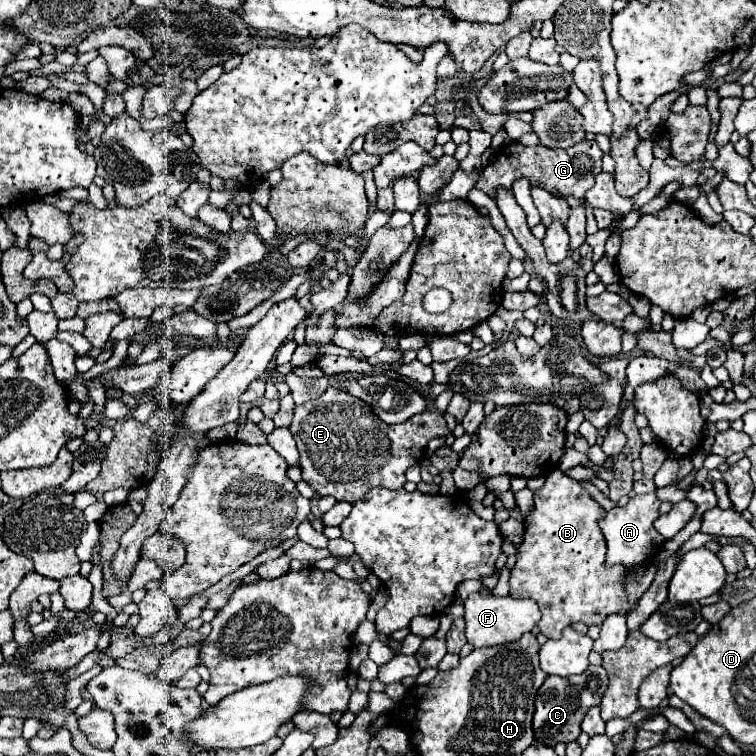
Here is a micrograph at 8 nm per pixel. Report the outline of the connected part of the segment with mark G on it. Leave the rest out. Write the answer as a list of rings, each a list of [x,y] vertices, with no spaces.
[[[583,140],[581,144],[575,144],[567,150],[549,150],[545,146],[523,146],[519,142],[511,142],[511,144],[505,144],[499,150],[497,160],[481,172],[475,188],[491,196],[495,188],[499,186],[511,188],[511,184],[517,178],[527,176],[531,184],[541,184],[541,188],[549,190],[555,196],[573,194],[575,198],[583,198],[587,188],[591,188],[595,176],[601,172],[601,158],[603,158],[601,148],[597,146],[597,142],[589,142],[589,140]]]

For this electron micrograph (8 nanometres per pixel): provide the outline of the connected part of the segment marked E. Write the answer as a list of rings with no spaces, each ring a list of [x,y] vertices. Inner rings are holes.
[[[331,386],[319,400],[311,400],[295,408],[289,430],[297,442],[303,480],[319,496],[335,496],[337,500],[351,504],[375,486],[401,490],[407,468],[423,460],[427,442],[435,436],[449,434],[445,418],[435,410],[425,410],[403,424],[391,426],[379,420],[379,416],[369,410],[363,400]]]

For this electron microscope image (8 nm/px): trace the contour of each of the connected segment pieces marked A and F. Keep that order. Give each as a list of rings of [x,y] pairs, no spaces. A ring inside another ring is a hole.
[[[655,492],[649,494],[635,494],[627,506],[615,506],[611,512],[601,518],[599,526],[607,540],[607,564],[623,564],[623,566],[643,566],[653,560],[655,552],[663,546],[665,538],[653,528],[653,520],[659,518],[659,498]]]
[[[479,592],[469,594],[469,598],[465,600],[465,622],[467,622],[465,636],[467,636],[467,642],[473,644],[475,648],[515,642],[525,632],[529,632],[539,622],[539,618],[541,618],[541,612],[535,600],[515,600],[511,596],[505,596],[505,598],[483,596]]]

